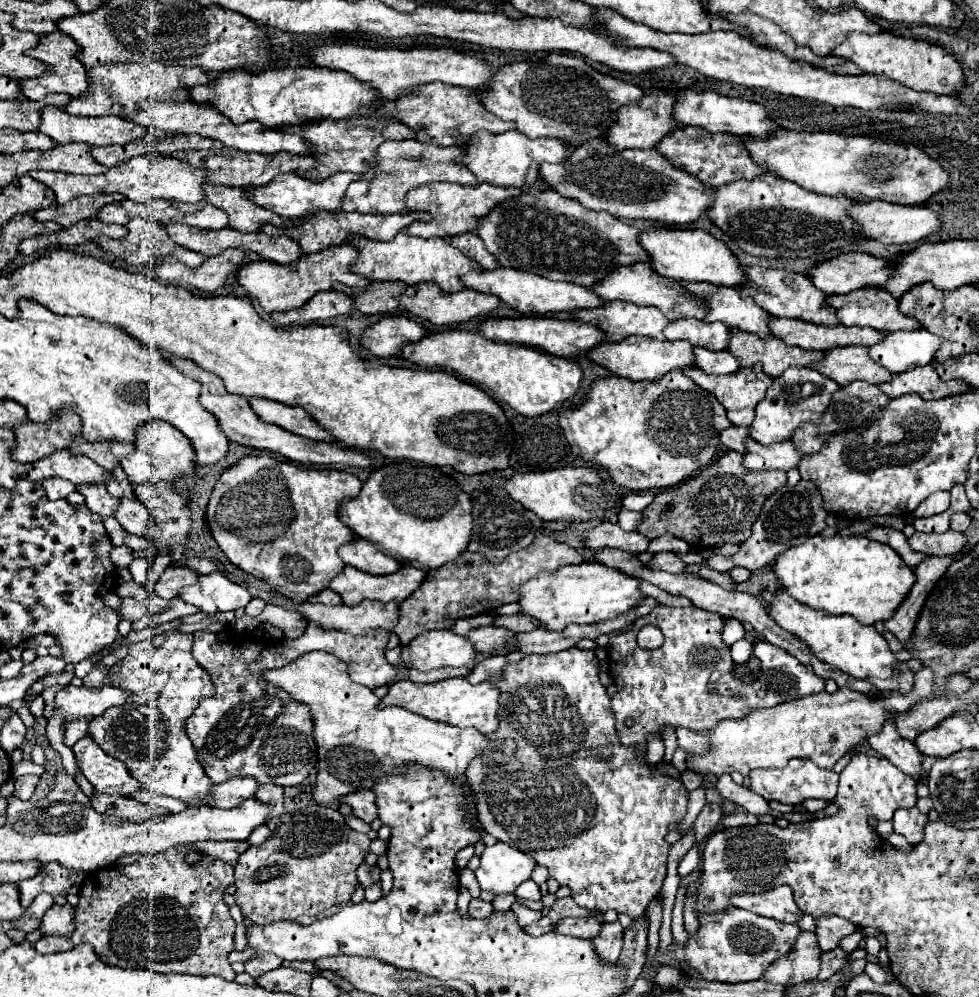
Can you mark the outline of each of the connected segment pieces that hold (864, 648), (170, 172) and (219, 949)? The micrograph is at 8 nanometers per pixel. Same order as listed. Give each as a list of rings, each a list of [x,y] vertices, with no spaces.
[[[782,587],[776,591],[776,597],[774,597],[774,601],[770,601],[766,611],[784,631],[792,633],[802,643],[806,643],[806,647],[810,649],[810,653],[814,657],[818,657],[822,663],[828,663],[828,665],[848,673],[850,677],[888,679],[888,677],[898,675],[892,669],[894,655],[888,649],[886,639],[874,627],[862,625],[850,615],[830,615],[826,611],[816,611],[812,607],[806,607],[806,605],[794,601]]]
[[[154,153],[144,155],[144,157],[128,159],[126,163],[120,163],[116,167],[108,169],[104,175],[80,177],[80,175],[54,173],[54,171],[32,171],[28,175],[32,175],[36,181],[48,185],[54,191],[58,205],[64,205],[74,197],[94,195],[94,193],[122,193],[130,201],[136,201],[136,203],[144,203],[144,201],[156,199],[156,197],[174,199],[174,201],[182,201],[182,203],[198,203],[204,197],[204,191],[200,189],[200,185],[206,183],[206,177],[204,177],[202,169],[194,169],[188,163],[176,161],[172,157],[154,155]]]
[[[188,847],[186,853],[182,851],[168,851],[164,855],[158,855],[158,861],[156,857],[140,857],[136,863],[132,865],[112,865],[112,867],[104,867],[104,869],[96,869],[92,873],[88,873],[80,885],[80,903],[76,905],[76,913],[74,913],[74,921],[76,921],[76,933],[72,933],[72,937],[42,937],[40,941],[34,943],[34,949],[36,953],[40,955],[48,955],[48,953],[60,953],[60,951],[70,951],[74,947],[78,947],[80,943],[90,943],[94,949],[96,949],[96,955],[108,963],[108,965],[116,965],[116,967],[126,967],[126,969],[134,969],[134,967],[144,967],[144,969],[152,969],[152,971],[158,971],[158,973],[188,973],[188,975],[218,975],[226,981],[232,981],[236,977],[236,973],[232,971],[230,963],[228,963],[228,953],[234,951],[234,931],[236,931],[236,923],[234,919],[228,915],[228,905],[224,903],[224,893],[228,889],[228,885],[234,883],[234,867],[230,863],[224,863],[220,859],[214,859],[210,855],[204,855],[202,853],[202,859],[196,863],[196,865],[190,865],[186,861],[186,855],[190,853],[192,849]]]

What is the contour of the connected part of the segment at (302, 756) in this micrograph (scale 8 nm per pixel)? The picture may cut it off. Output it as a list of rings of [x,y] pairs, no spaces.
[[[308,623],[308,629],[302,637],[294,641],[284,641],[284,643],[278,643],[278,641],[256,643],[236,635],[232,629],[224,629],[220,633],[194,633],[194,647],[192,647],[194,659],[200,663],[200,667],[208,671],[216,693],[214,697],[204,699],[204,703],[200,703],[196,711],[188,717],[186,735],[194,743],[198,761],[204,767],[210,781],[220,783],[232,777],[252,777],[258,783],[274,783],[282,787],[302,783],[316,769],[316,761],[318,761],[316,745],[312,737],[312,715],[308,713],[306,705],[296,705],[292,697],[288,697],[288,693],[282,693],[282,689],[276,689],[274,685],[264,683],[262,673],[266,669],[290,663],[292,659],[298,659],[300,655],[308,651],[320,649],[344,659],[344,663],[350,669],[352,681],[362,683],[370,689],[376,689],[380,685],[390,685],[396,677],[396,669],[384,657],[388,635],[390,633],[384,629],[372,631],[368,635],[350,635],[338,629],[324,629],[318,623]]]

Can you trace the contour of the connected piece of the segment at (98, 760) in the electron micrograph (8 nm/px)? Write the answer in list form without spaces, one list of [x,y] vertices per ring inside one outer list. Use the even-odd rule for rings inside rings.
[[[82,737],[72,747],[72,753],[76,757],[78,769],[96,791],[124,797],[140,789],[140,785],[128,777],[128,771],[120,765],[120,761],[108,757],[90,737]]]

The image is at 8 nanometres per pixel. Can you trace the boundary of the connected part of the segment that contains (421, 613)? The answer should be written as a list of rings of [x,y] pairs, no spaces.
[[[538,533],[536,541],[528,549],[510,553],[504,563],[486,563],[478,553],[462,553],[462,557],[442,565],[440,569],[430,569],[424,583],[400,605],[400,619],[394,633],[400,637],[400,645],[408,645],[414,637],[432,629],[448,629],[460,617],[480,615],[488,609],[494,611],[504,603],[516,601],[516,587],[532,579],[540,571],[552,571],[562,565],[576,565],[584,559],[566,543],[558,543],[552,537]]]

